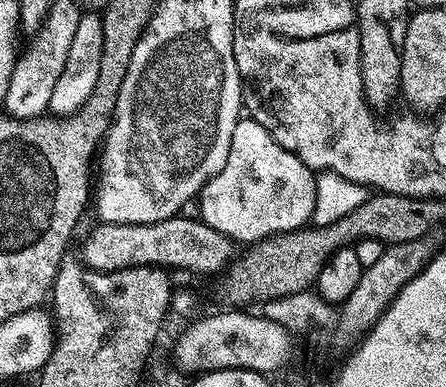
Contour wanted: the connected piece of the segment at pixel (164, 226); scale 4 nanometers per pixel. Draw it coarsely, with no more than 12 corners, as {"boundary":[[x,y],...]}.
{"boundary":[[203,219],[100,223],[78,252],[91,271],[185,267],[212,275],[234,241]]}

